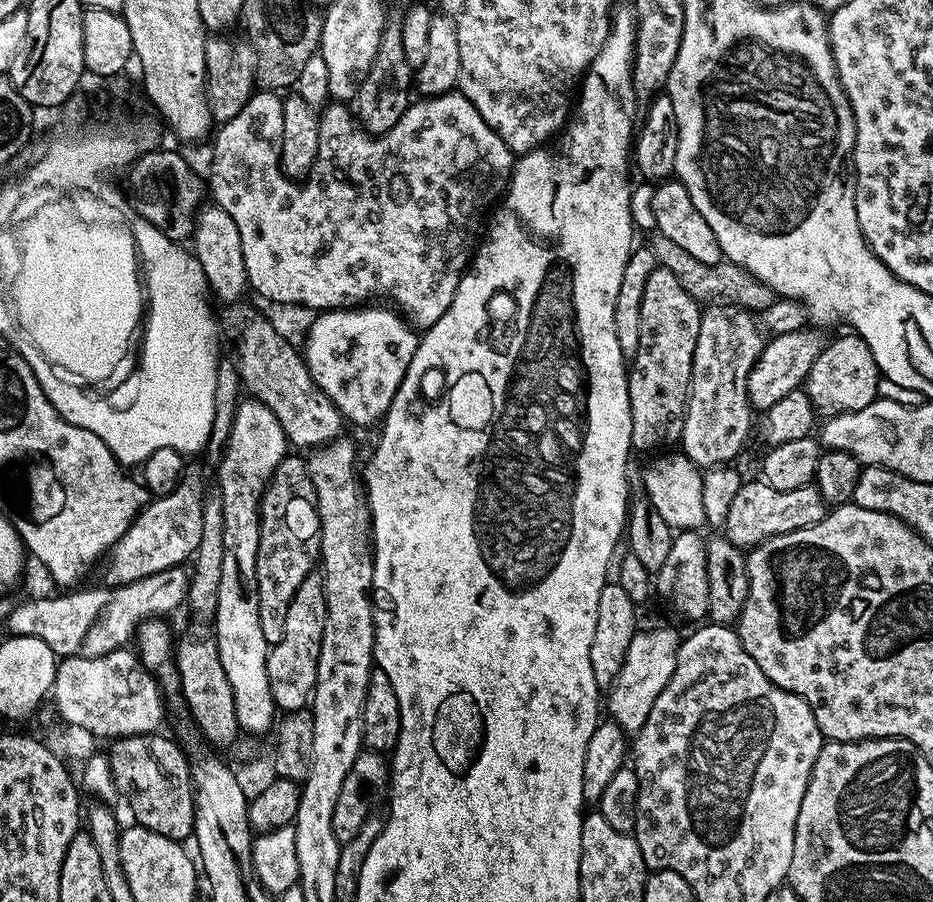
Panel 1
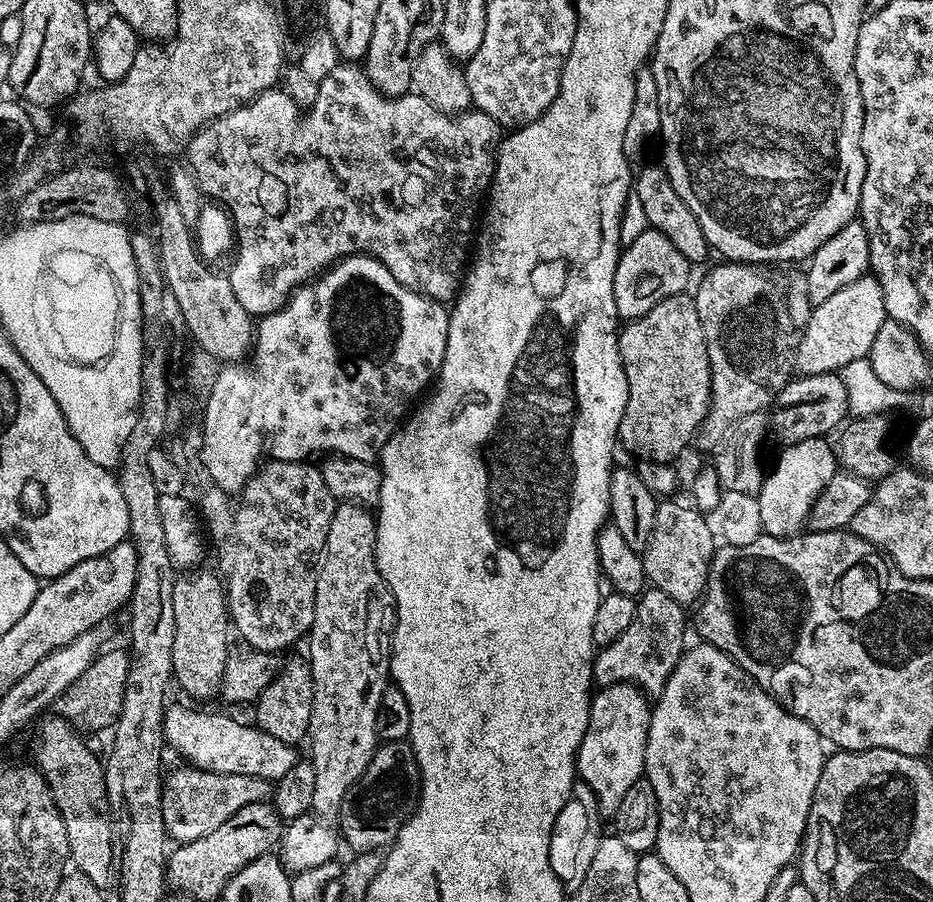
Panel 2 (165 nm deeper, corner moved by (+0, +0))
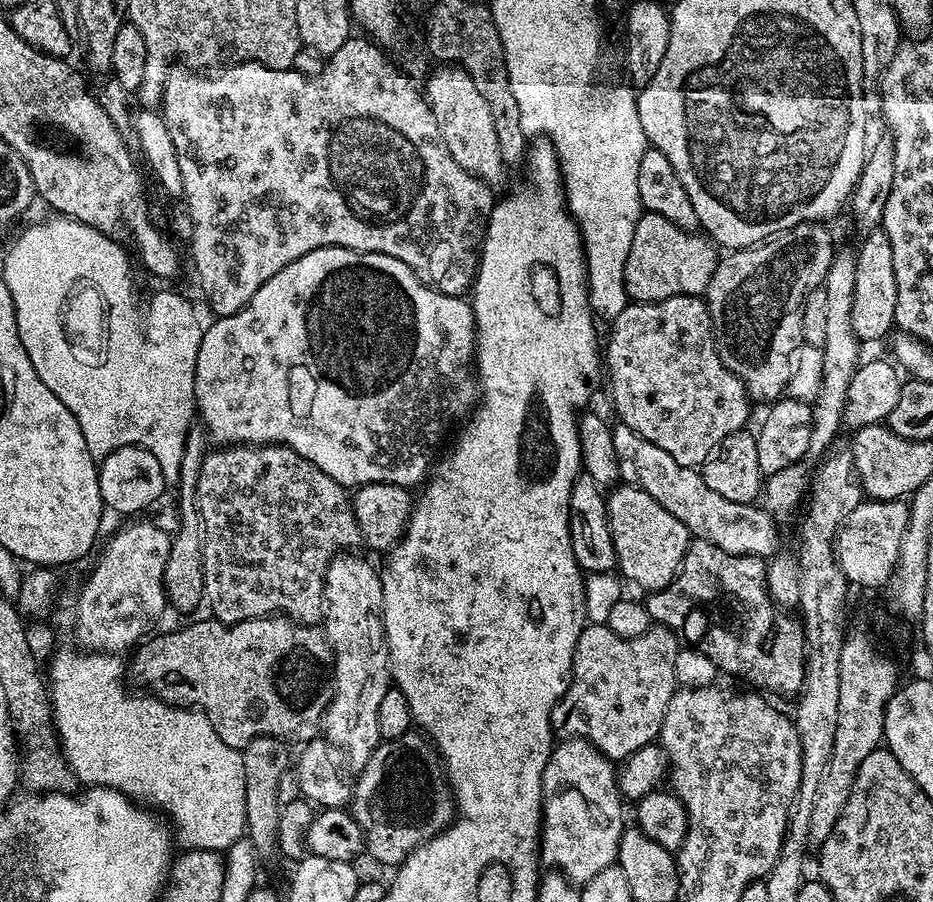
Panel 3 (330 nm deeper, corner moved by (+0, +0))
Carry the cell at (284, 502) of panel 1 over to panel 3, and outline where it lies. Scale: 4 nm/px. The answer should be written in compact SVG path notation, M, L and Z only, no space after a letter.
M283 444L224 446L205 456L196 501L204 533L204 600L215 619L237 624L279 614L298 624L316 626L323 621L324 571L333 556L361 543L356 515L344 485L334 482L314 462Z

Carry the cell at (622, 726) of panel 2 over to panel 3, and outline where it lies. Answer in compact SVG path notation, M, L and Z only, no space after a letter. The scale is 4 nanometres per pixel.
M568 738L555 745L552 757L544 771L544 810L542 813L542 839L540 859L545 865L559 870L572 884L583 886L602 870L616 864L620 839L626 827L625 801L617 784L618 772L613 761L602 755L596 745L579 738Z

